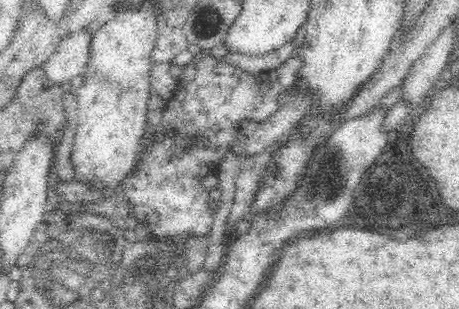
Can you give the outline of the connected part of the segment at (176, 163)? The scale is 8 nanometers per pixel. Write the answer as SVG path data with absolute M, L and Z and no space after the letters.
M199 52L198 54L194 54L192 61L184 67L182 75L177 77L177 82L175 88L172 90L172 95L170 96L170 99L165 102L160 123L152 129L152 137L148 139L148 143L144 145L144 149L139 149L137 153L138 159L136 159L136 169L134 169L134 171L132 171L132 173L130 173L121 183L123 196L126 197L126 200L130 201L130 203L132 203L132 207L134 207L130 212L130 215L134 216L134 219L138 219L142 225L146 225L147 230L153 235L153 237L155 237L155 239L162 239L164 243L168 243L169 250L167 253L171 254L171 258L174 263L181 263L181 265L188 267L188 262L186 262L186 241L188 241L190 237L209 237L211 234L215 211L211 208L212 204L208 194L209 190L202 184L202 179L207 177L209 174L215 173L217 168L222 164L222 161L226 158L226 155L234 147L235 137L239 135L238 123L240 123L240 121L248 119L248 121L256 121L260 123L261 121L268 119L268 117L270 117L280 107L278 95L291 87L295 77L297 76L300 64L301 56L296 54L289 57L286 60L286 63L283 63L278 67L252 73L248 70L238 68L238 66L230 60L224 60L224 57L216 58L212 55L208 55L208 53Z

